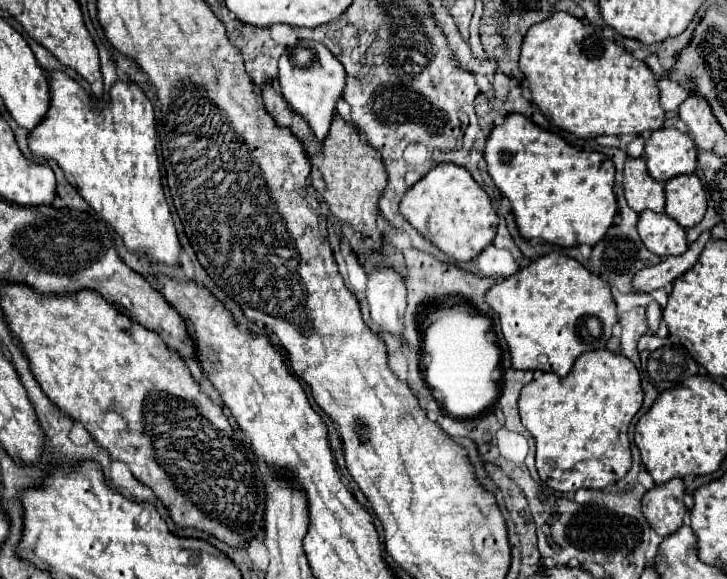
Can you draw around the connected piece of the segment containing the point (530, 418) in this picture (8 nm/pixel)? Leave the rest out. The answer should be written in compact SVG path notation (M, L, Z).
M608 349L584 353L570 375L558 377L556 373L544 373L540 379L530 381L520 393L520 419L522 425L536 439L536 469L540 479L554 491L578 491L578 489L604 489L606 485L618 483L632 467L628 427L634 415L640 411L644 391L640 373L634 363Z

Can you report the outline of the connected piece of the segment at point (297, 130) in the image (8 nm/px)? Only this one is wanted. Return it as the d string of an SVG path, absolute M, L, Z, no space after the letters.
M274 81L264 83L264 89L262 89L264 105L278 125L292 129L292 133L304 143L312 163L310 181L328 203L330 213L340 221L342 237L350 243L354 253L378 251L382 247L380 245L382 233L378 229L378 197L388 183L388 175L380 159L380 153L368 143L364 143L360 139L358 129L352 123L344 121L338 113L336 113L336 119L332 119L332 127L324 143L320 143L316 135L312 135L312 129L308 127L308 123L304 123L304 119L300 119L300 115L296 115L292 107L288 107L288 103L284 103L284 97L276 87L278 85Z

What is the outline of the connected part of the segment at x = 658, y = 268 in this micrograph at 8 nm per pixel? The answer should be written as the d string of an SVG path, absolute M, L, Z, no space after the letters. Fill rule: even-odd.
M704 231L690 247L684 255L678 257L666 257L664 261L660 261L658 265L652 267L644 267L636 277L634 277L634 289L642 291L642 293L652 293L656 289L662 289L666 285L670 285L676 277L680 277L680 273L688 271L690 267L696 265L704 245L708 243L710 233Z

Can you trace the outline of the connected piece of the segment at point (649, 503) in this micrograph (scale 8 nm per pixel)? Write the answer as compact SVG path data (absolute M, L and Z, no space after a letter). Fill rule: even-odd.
M672 479L666 485L656 485L642 499L642 511L650 523L650 527L666 537L676 533L682 527L682 519L686 515L684 505L684 483L682 479Z

